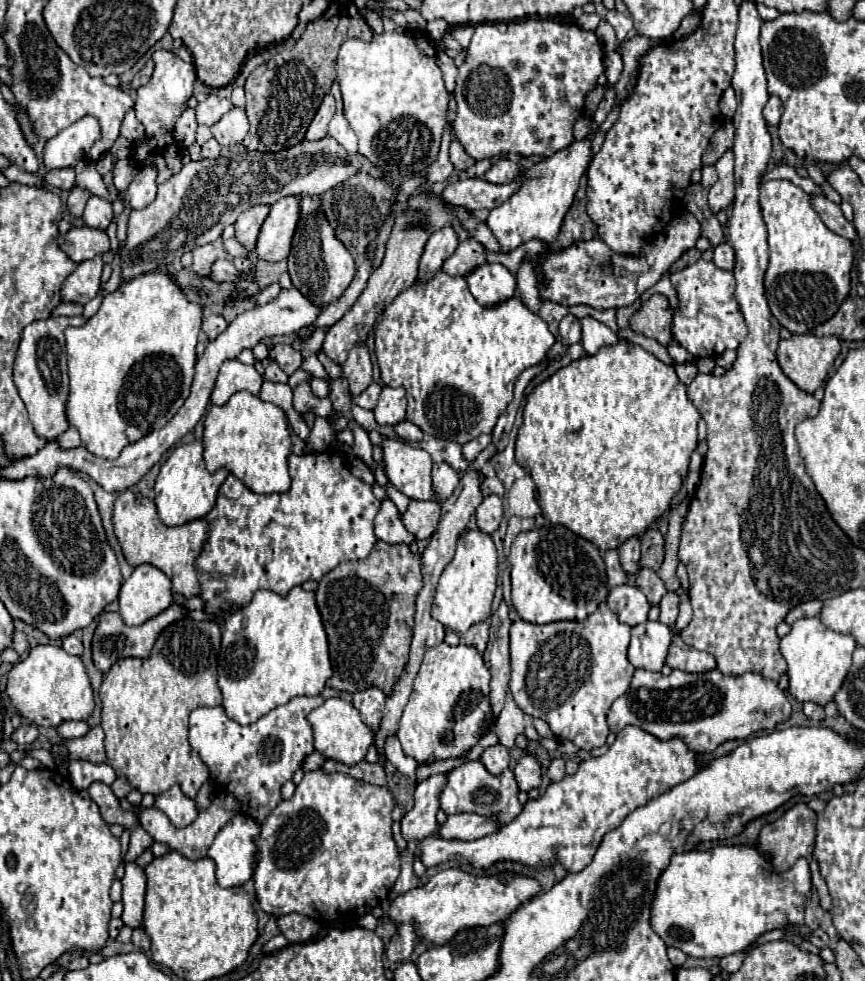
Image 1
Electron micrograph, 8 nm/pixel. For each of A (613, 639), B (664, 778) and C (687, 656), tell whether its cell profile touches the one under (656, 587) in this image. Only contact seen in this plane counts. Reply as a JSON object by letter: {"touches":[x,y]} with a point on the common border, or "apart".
{"A":"apart","B":"apart","C":"apart"}

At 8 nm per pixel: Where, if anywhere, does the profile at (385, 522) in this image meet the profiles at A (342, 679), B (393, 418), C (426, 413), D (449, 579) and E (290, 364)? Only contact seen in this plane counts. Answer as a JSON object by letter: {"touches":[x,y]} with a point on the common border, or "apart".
{"A":{"touches":[392,543]},"B":"apart","C":"apart","D":"apart","E":"apart"}

